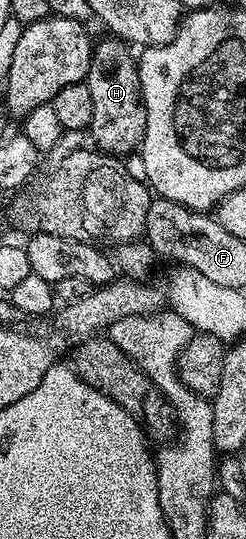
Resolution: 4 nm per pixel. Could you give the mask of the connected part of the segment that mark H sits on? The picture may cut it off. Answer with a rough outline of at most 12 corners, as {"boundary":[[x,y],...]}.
{"boundary":[[94,43],[85,79],[89,138],[104,154],[140,149],[145,104],[132,47]]}

